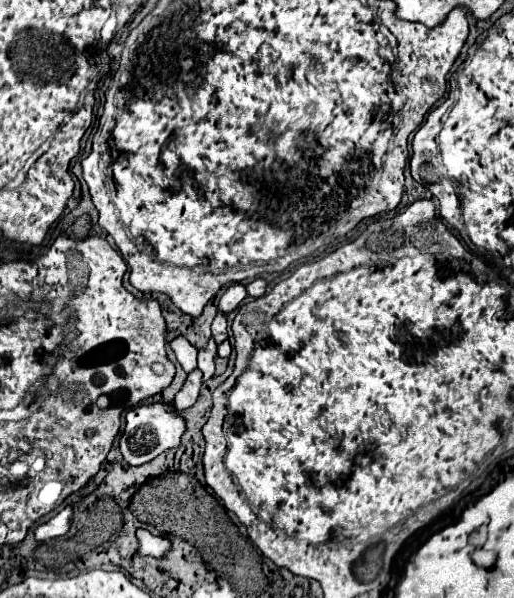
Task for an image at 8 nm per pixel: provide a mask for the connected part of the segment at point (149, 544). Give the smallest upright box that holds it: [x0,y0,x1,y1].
[137,530,171,558]

